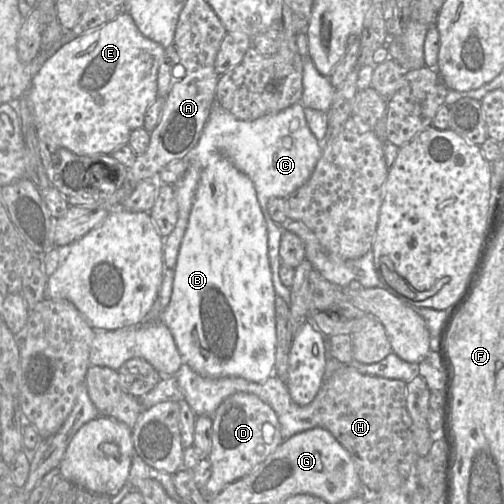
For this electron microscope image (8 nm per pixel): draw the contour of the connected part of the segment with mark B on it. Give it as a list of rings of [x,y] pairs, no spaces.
[[[224,155],[214,157],[202,170],[188,218],[188,224],[183,235],[178,260],[175,267],[172,294],[166,309],[160,315],[159,321],[170,330],[183,364],[187,364],[202,376],[221,378],[236,376],[248,381],[262,383],[274,373],[276,358],[276,293],[272,282],[272,273],[268,257],[268,234],[265,213],[259,203],[257,193],[251,179],[238,170]]]

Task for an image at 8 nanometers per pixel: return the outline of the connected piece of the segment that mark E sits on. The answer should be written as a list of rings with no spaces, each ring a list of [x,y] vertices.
[[[127,12],[71,38],[43,63],[26,92],[37,137],[79,156],[110,155],[127,145],[131,132],[143,127],[146,111],[158,97],[157,75],[164,50],[138,30]]]

